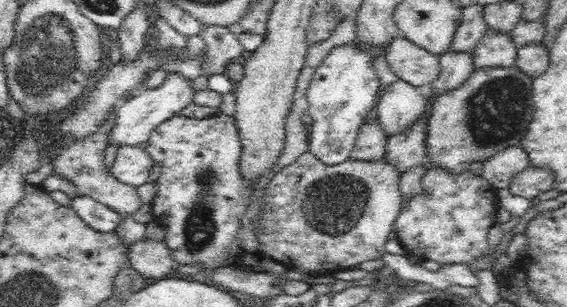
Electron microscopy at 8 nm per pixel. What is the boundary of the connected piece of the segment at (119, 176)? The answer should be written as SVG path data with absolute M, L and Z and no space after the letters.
M121 145L110 173L117 180L137 188L149 181L153 166L153 159L145 149L136 145Z

